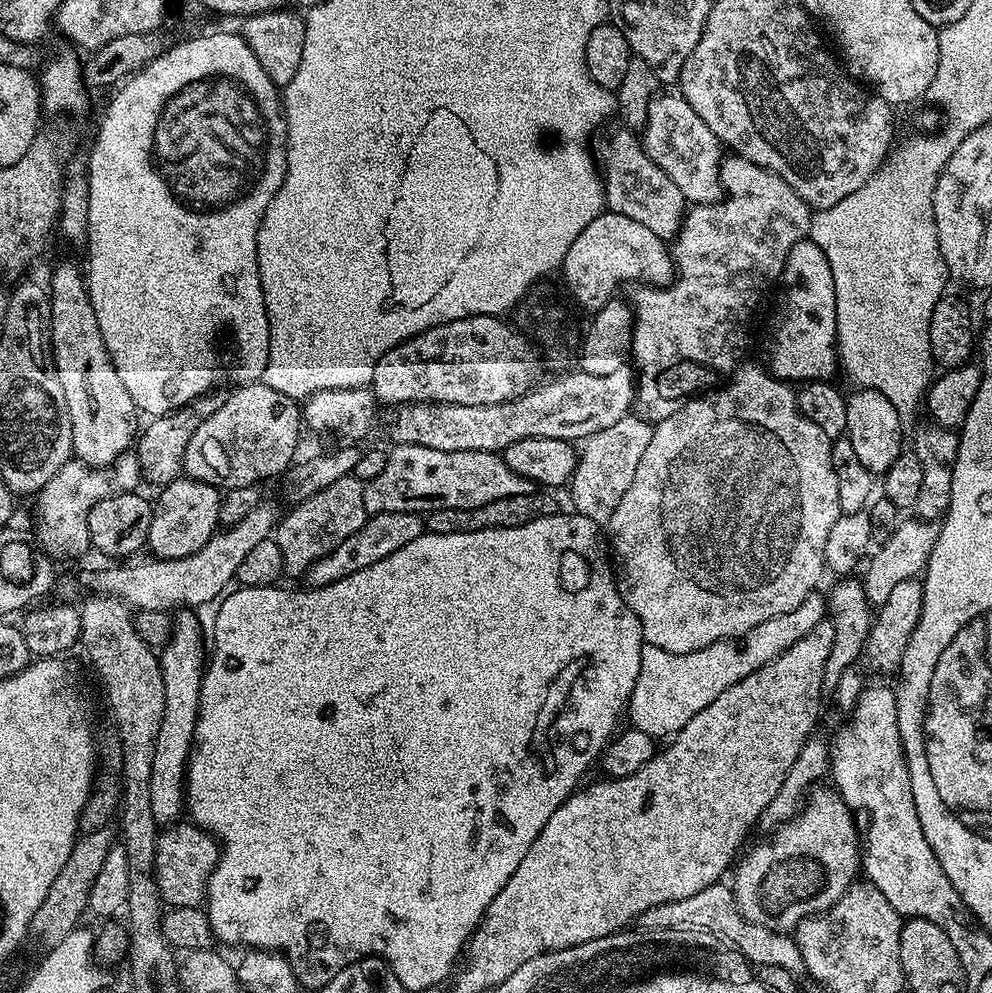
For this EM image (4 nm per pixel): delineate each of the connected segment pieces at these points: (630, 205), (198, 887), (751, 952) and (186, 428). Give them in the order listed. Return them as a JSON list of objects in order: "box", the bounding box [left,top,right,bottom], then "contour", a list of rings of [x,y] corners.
[{"box":[602,126,686,242],"contour":[[[623,126],[608,140],[608,149],[602,160],[602,179],[604,181],[604,199],[607,207],[618,214],[626,214],[626,218],[634,218],[634,222],[642,222],[668,242],[680,231],[686,211],[686,201],[682,190],[670,182],[670,178],[646,154],[643,143],[637,133]]]},{"box":[152,822,221,909],"contour":[[[191,822],[165,827],[157,835],[156,853],[152,863],[152,874],[156,877],[156,889],[160,891],[161,901],[169,909],[201,907],[208,894],[208,880],[216,869],[221,851],[221,845],[211,832],[198,828]]]},{"box":[638,882,801,973],"contour":[[[724,882],[706,886],[706,890],[698,890],[698,894],[690,894],[690,898],[678,898],[678,902],[666,902],[662,906],[654,906],[642,913],[638,924],[641,929],[654,932],[658,930],[706,930],[710,934],[719,936],[733,948],[737,948],[753,966],[760,968],[782,966],[790,973],[795,973],[801,967],[800,951],[795,939],[789,933],[775,932],[766,926],[758,926],[750,922],[738,910],[736,895]]]},{"box":[134,388,229,486],"contour":[[[216,388],[207,396],[199,396],[184,407],[168,412],[166,415],[157,416],[148,422],[148,426],[141,429],[138,439],[134,444],[134,451],[140,463],[140,475],[155,486],[169,484],[171,480],[179,480],[184,471],[184,459],[186,448],[198,430],[205,416],[214,414],[216,410],[225,404],[229,391]]]}]

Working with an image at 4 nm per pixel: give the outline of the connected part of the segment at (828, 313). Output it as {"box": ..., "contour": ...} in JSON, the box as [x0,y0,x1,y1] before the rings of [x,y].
{"box":[766,238,838,382],"contour":[[[805,238],[800,240],[790,250],[790,258],[786,258],[782,285],[784,284],[784,293],[780,296],[780,301],[776,304],[776,313],[772,316],[772,341],[768,344],[768,361],[766,367],[773,376],[785,382],[811,382],[813,380],[828,380],[832,378],[835,372],[838,372],[838,353],[836,350],[836,299],[834,298],[834,274],[830,274],[830,262],[826,262],[826,254],[815,244],[812,239]]]}

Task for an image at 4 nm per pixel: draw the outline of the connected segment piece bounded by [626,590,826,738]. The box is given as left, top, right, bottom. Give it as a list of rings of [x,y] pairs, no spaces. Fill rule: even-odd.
[[[817,590],[809,594],[806,602],[794,606],[790,614],[778,614],[778,618],[770,618],[762,622],[762,626],[754,626],[754,630],[734,640],[719,640],[690,654],[670,654],[670,650],[645,644],[640,652],[638,678],[626,705],[626,716],[632,719],[629,720],[631,727],[653,738],[668,738],[680,732],[698,710],[710,706],[710,702],[714,702],[724,690],[730,690],[734,682],[742,682],[742,678],[754,674],[754,670],[766,666],[766,662],[778,658],[778,654],[790,650],[794,642],[806,638],[806,634],[825,618],[826,596]]]

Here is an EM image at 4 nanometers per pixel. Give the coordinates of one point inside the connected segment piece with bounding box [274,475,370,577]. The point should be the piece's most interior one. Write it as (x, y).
(320, 523)

